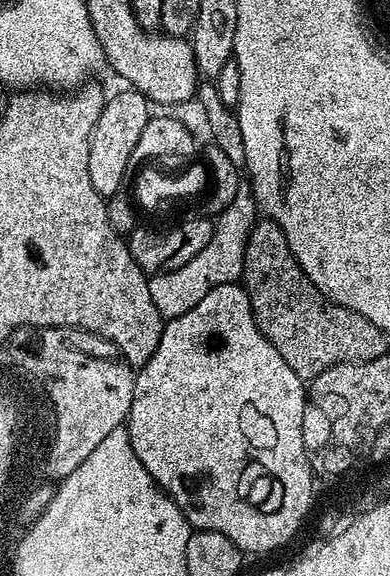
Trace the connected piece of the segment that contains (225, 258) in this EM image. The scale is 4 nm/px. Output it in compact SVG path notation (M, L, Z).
M243 181L234 200L216 216L213 235L206 248L179 269L150 278L151 301L155 301L155 309L159 309L162 319L168 321L187 313L216 286L236 283L244 276L246 245L258 217L259 208L253 189L247 181Z

